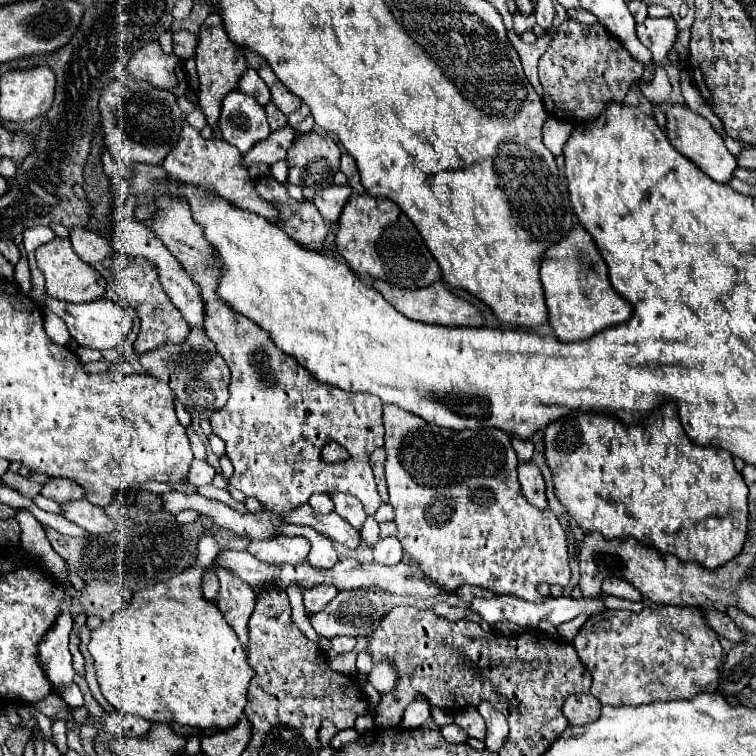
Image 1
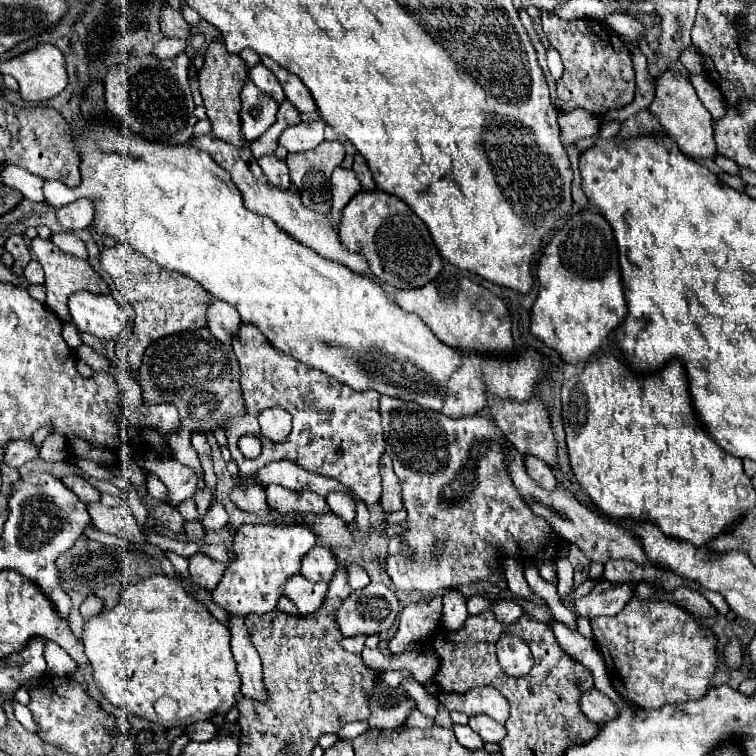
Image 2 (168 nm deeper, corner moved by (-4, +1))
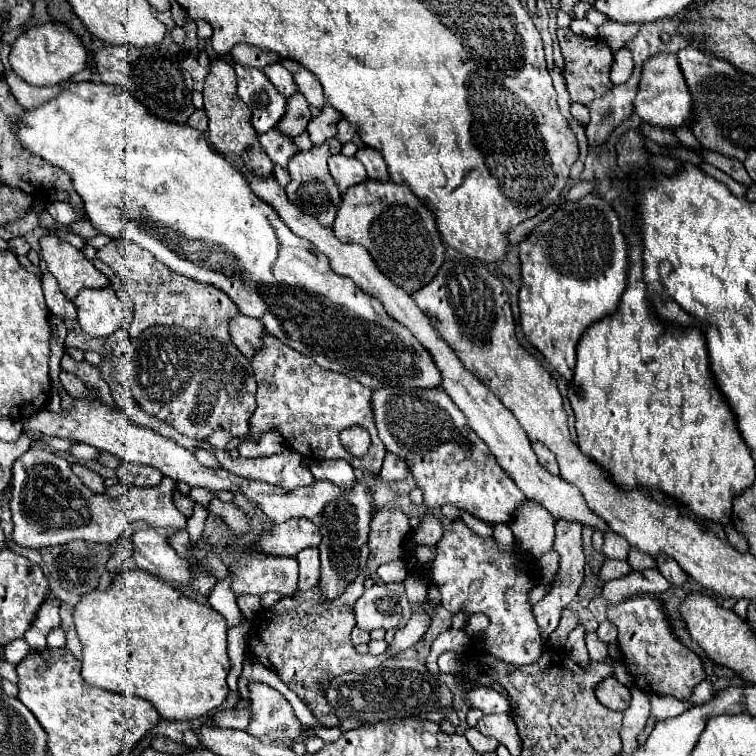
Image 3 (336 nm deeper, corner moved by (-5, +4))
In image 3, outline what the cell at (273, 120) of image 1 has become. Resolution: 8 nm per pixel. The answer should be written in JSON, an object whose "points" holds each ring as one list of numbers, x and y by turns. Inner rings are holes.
{"points":[[296,92,294,96,288,98,286,114,284,114,284,118,280,120,280,124,276,128,280,132,288,134,288,136,290,134,298,136,298,134,302,134,306,130,310,118,312,118,312,112,310,112,310,106,308,106,306,98,300,92]]}

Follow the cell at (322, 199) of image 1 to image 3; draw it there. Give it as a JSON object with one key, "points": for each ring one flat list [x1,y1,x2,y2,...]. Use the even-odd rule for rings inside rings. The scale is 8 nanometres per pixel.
{"points":[[334,154,334,156,330,156,328,166,330,166,330,174,336,180,340,192,344,192,346,188,350,188,354,184,360,184,368,178,366,170,364,170,364,166,358,158,348,158,344,154]]}

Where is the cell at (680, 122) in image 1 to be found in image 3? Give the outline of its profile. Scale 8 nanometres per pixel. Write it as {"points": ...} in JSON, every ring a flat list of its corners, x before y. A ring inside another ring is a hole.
{"points":[[654,54,642,64,642,76,638,84,638,92,634,98,634,112,650,122,664,128,676,128,680,124,688,124,692,120,692,98,688,94,686,80,680,72,678,60,674,54]]}

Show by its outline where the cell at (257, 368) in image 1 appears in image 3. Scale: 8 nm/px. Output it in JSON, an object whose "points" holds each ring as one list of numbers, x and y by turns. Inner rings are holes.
{"points":[[266,336,260,352,252,360,254,376,258,382,258,394,256,402,258,408,252,416,250,426,250,438,260,438,260,434,268,430,278,430,286,444,300,452,305,458,319,460,348,460,358,472,364,474,378,474,382,468,382,460,386,456,386,448,382,440,378,438,376,426,374,426,374,414,370,406,372,390,356,382,354,378,348,378,340,372,324,370,312,358,292,350,290,346,282,344,274,336],[360,424,370,432,372,444,368,452,362,458,354,458,348,450,340,444,340,432,348,426]]}

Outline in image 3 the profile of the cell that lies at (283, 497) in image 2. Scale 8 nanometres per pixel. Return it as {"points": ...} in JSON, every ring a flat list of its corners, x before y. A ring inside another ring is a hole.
{"points":[[286,448,280,454,272,454,266,458,256,458,256,460,246,460,246,458,236,458,232,460,228,452,218,450,214,454,220,462,220,466,236,476,250,476,252,480,262,480,268,484,276,484,286,490,294,490,300,484,312,484,314,476,310,470,300,462,302,454,298,454,292,448]]}

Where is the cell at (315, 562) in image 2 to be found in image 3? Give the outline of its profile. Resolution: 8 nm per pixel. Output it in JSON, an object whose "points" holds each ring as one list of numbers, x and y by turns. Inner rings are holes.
{"points":[[304,548,298,556,296,556,298,564,300,564,300,578,298,578,298,592,306,592,312,590,316,586,316,582,320,580,320,558,318,558,318,548]]}

